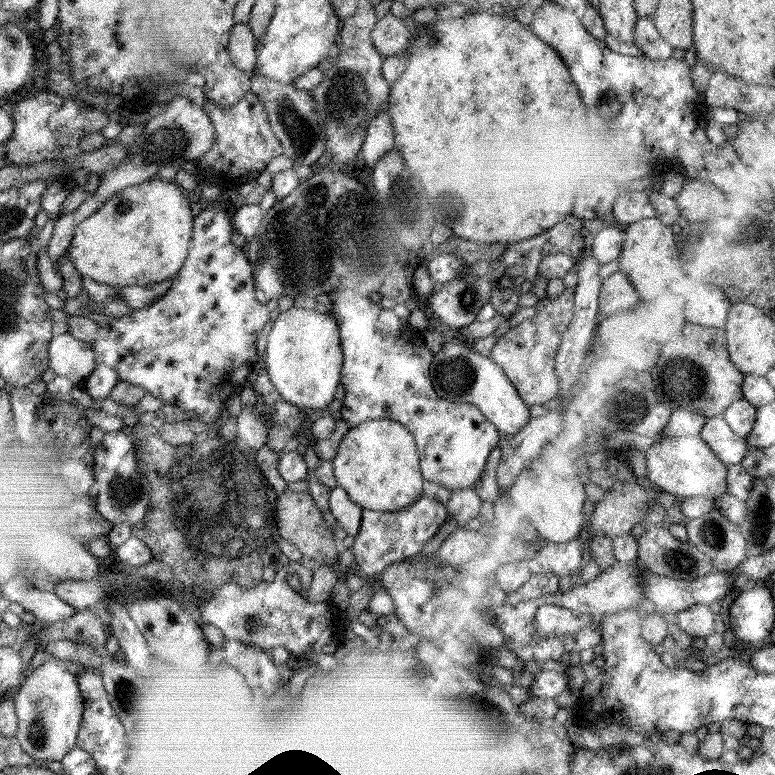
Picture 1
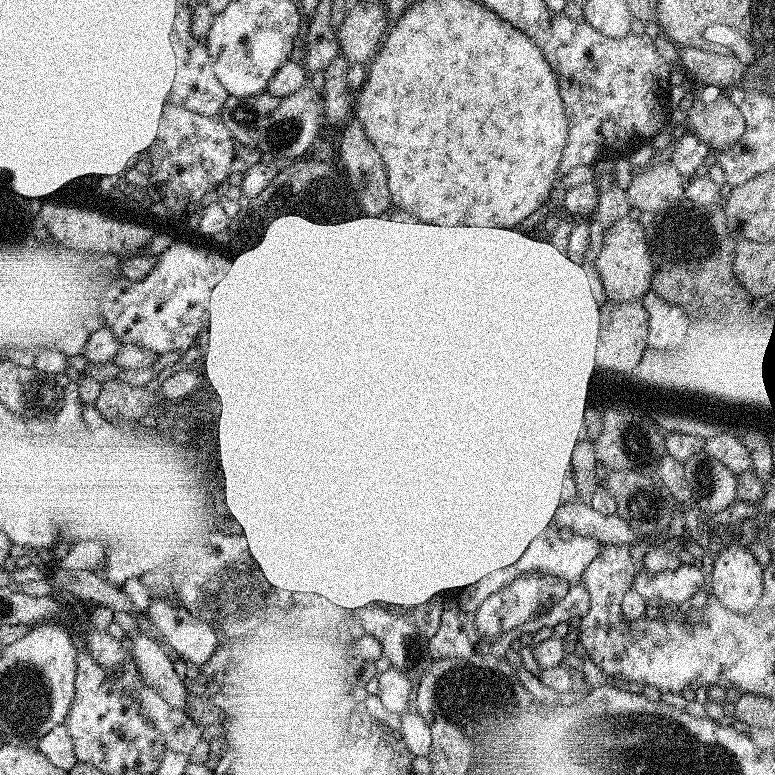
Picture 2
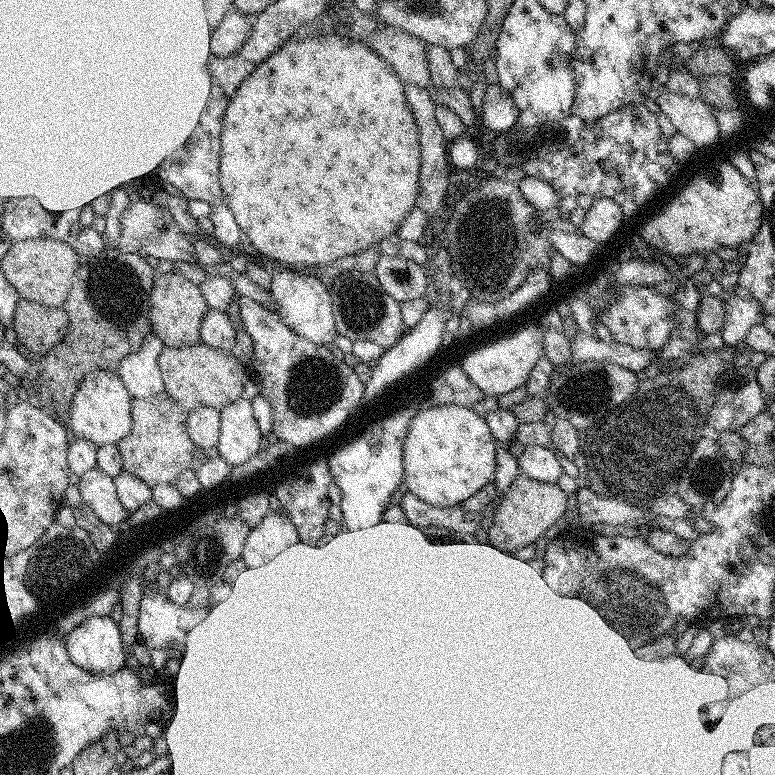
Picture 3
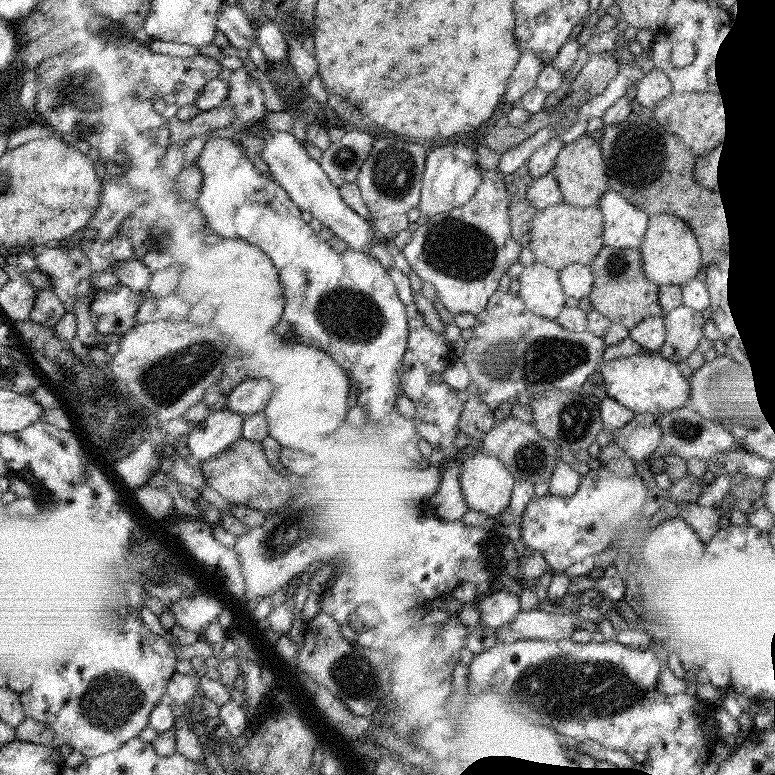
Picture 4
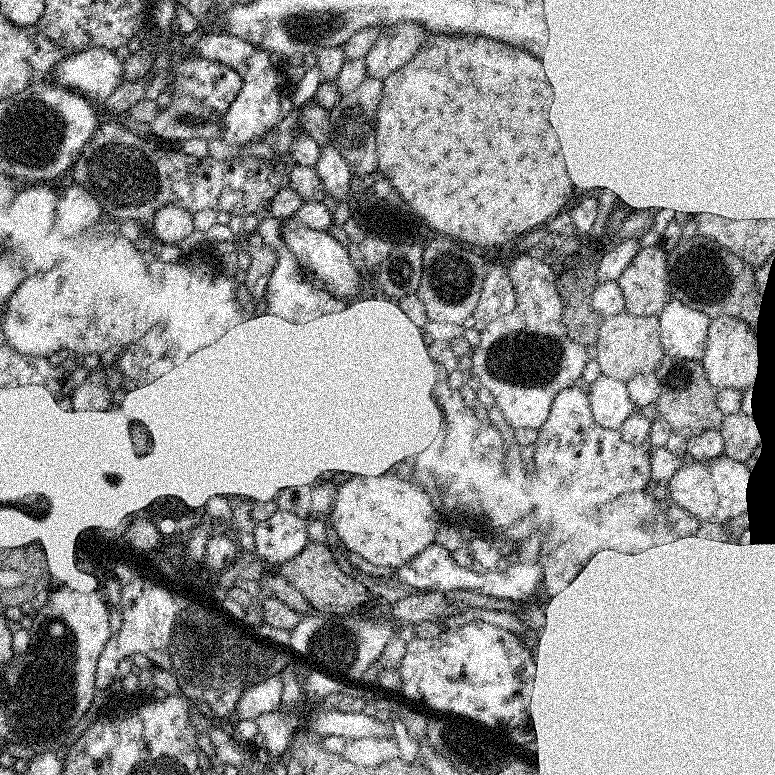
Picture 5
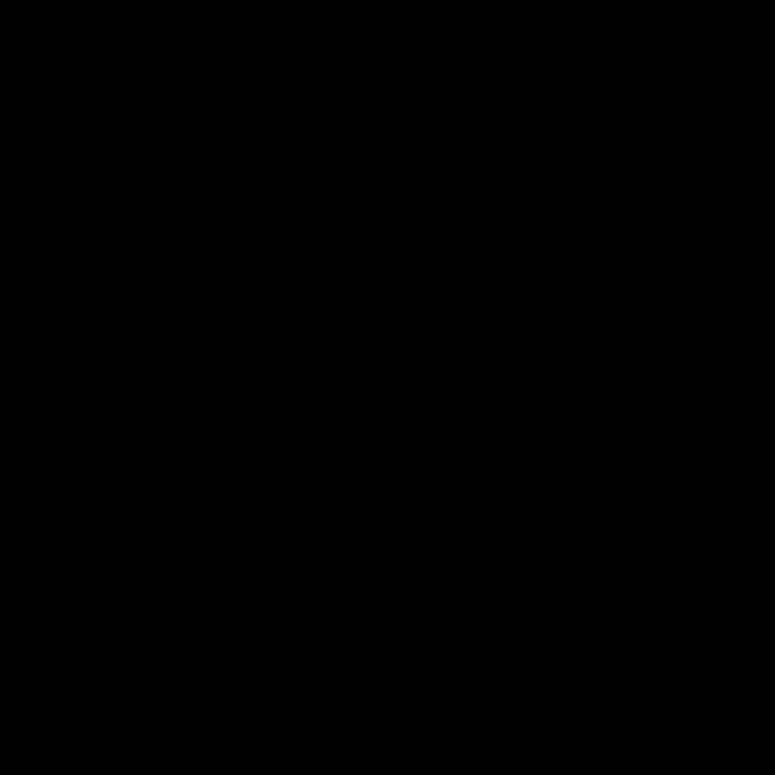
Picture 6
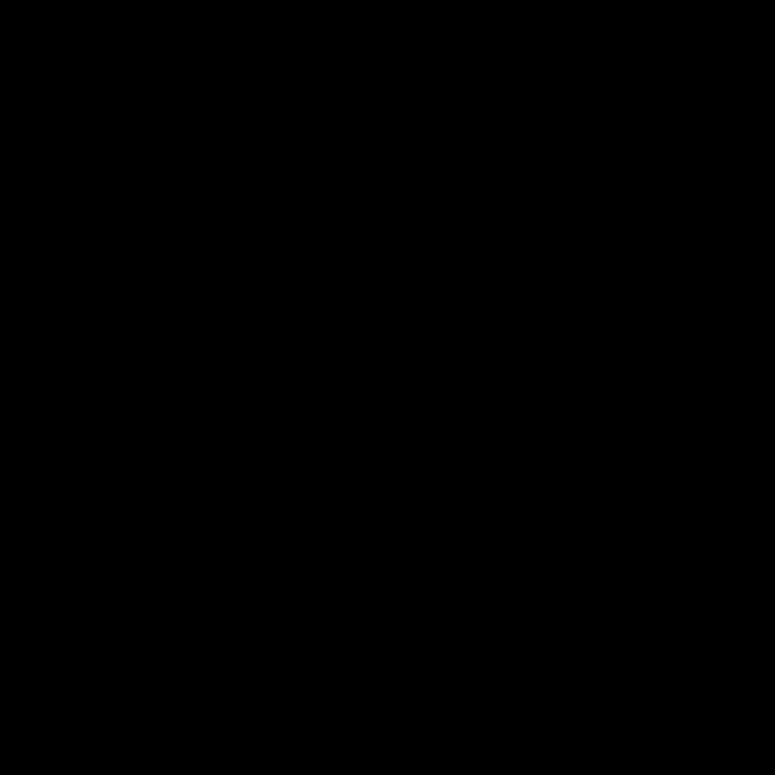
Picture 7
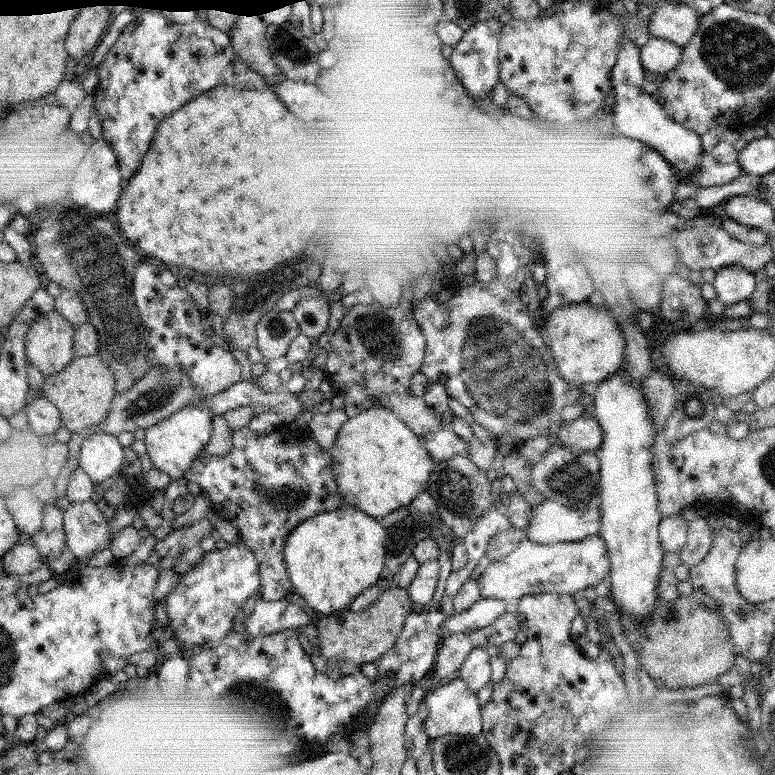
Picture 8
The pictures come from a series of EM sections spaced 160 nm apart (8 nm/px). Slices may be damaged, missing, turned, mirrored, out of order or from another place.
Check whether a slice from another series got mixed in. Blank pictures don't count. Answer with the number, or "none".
none

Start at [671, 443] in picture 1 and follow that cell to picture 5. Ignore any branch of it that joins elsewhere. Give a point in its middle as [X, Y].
[719, 490]

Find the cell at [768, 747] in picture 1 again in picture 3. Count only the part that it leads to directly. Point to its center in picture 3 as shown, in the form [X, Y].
[92, 766]

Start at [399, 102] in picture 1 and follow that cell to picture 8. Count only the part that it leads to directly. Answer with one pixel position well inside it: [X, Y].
[232, 185]

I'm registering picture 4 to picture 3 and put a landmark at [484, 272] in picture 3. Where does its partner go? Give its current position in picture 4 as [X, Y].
[262, 164]

